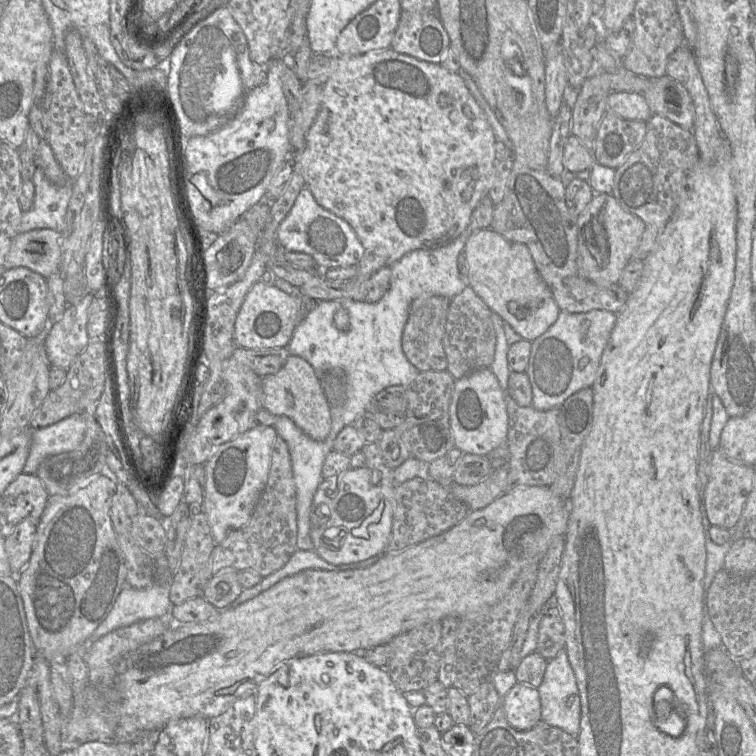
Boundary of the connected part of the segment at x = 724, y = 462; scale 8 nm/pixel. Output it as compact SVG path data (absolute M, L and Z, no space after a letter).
M719 448L712 451L709 479L703 491L704 507L712 526L732 530L737 525L753 489L754 477L753 466L729 459Z

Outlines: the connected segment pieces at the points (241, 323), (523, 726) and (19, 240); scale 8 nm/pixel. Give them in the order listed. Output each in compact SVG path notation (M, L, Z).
M259 280L245 296L237 314L234 325L236 345L248 349L286 347L303 315L302 296L291 296L273 284Z
M516 683L502 698L508 723L516 730L528 731L541 721L541 701L538 689Z
M49 228L18 233L5 258L5 269L26 267L44 278L61 272L61 232Z

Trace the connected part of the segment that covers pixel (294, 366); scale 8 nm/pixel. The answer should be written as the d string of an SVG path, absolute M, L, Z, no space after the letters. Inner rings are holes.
M289 355L275 374L262 378L262 409L275 416L287 416L298 428L315 441L323 441L331 430L330 405L324 394L319 375L303 358Z

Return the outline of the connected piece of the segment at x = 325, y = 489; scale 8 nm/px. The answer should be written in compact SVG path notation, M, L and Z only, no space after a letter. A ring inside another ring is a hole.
M367 467L349 468L336 477L323 479L316 490L311 508L314 514L310 537L314 551L330 564L357 563L386 553L392 532L395 485L374 485L371 478L372 470ZM331 527L343 530L343 541L338 549L324 542L323 533Z

